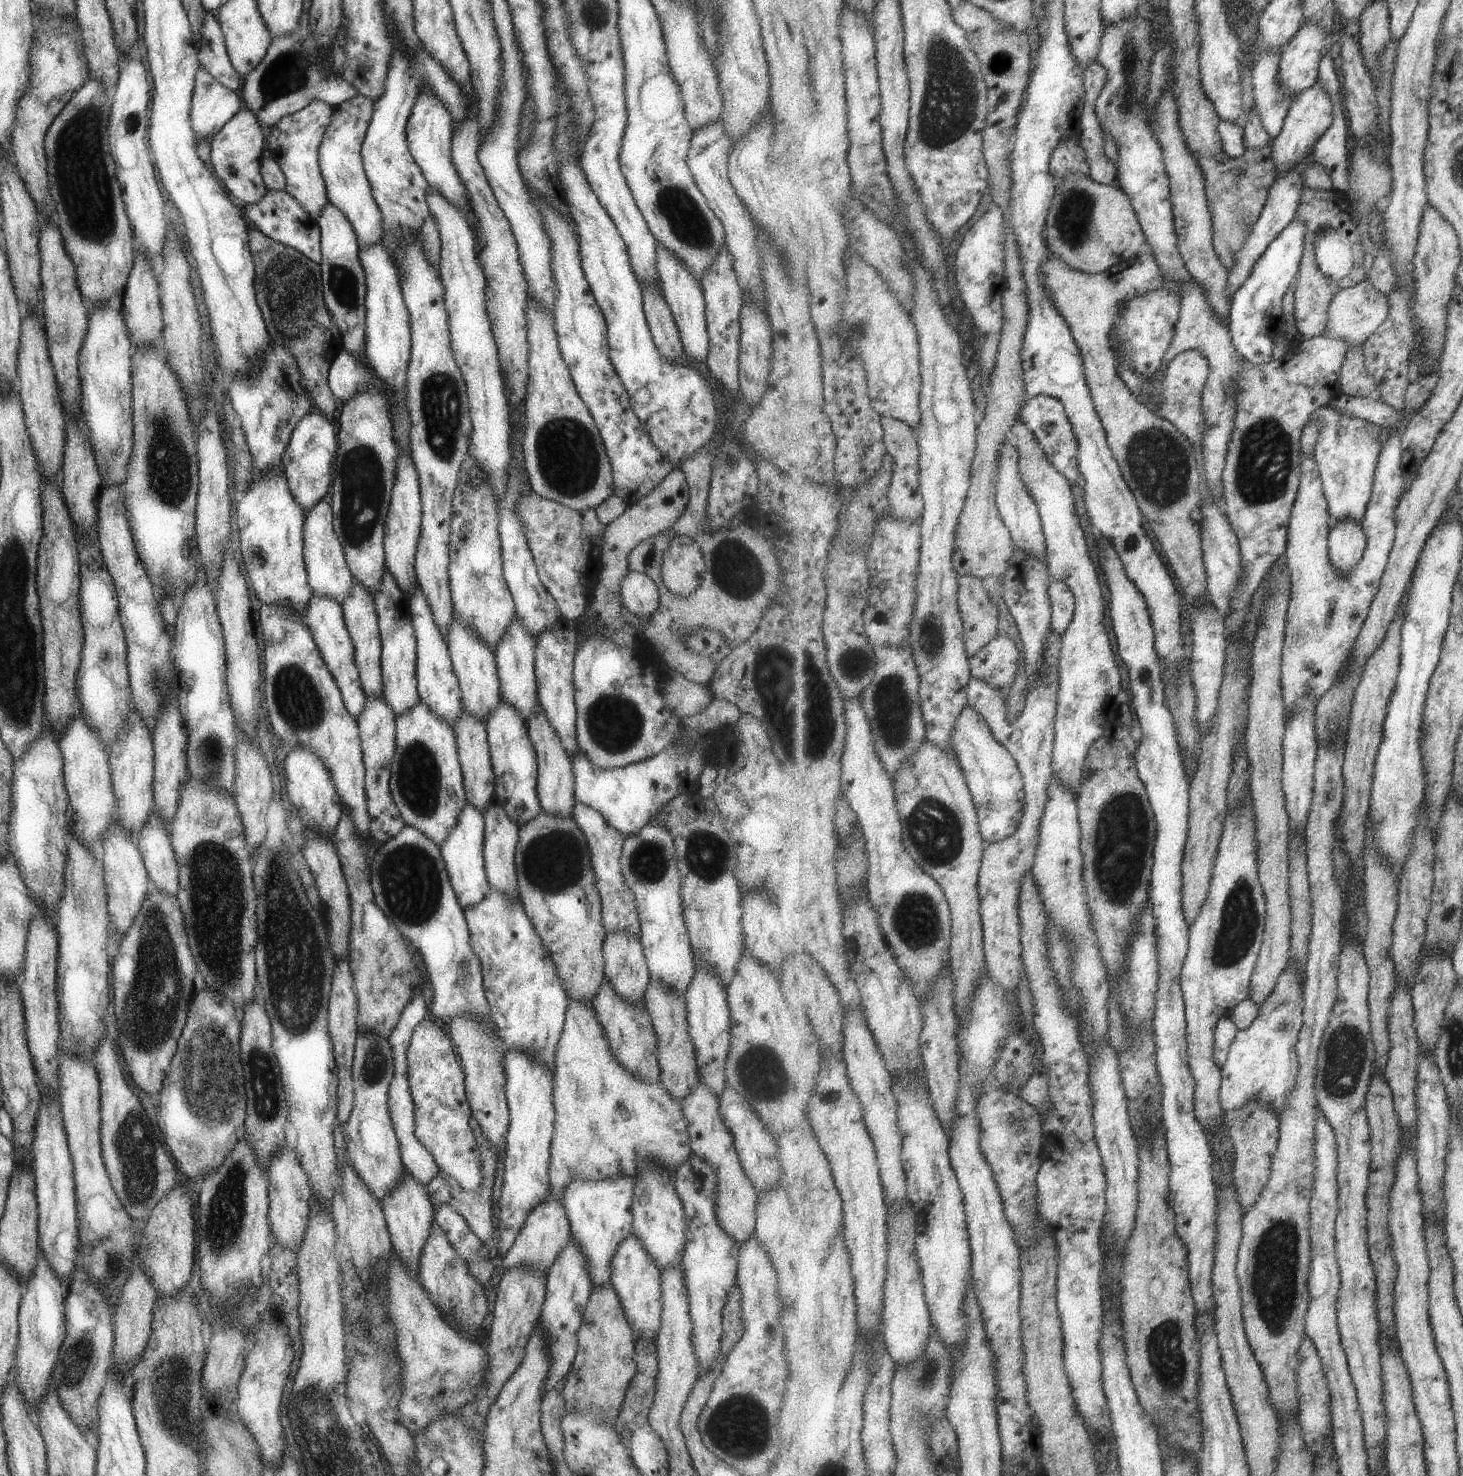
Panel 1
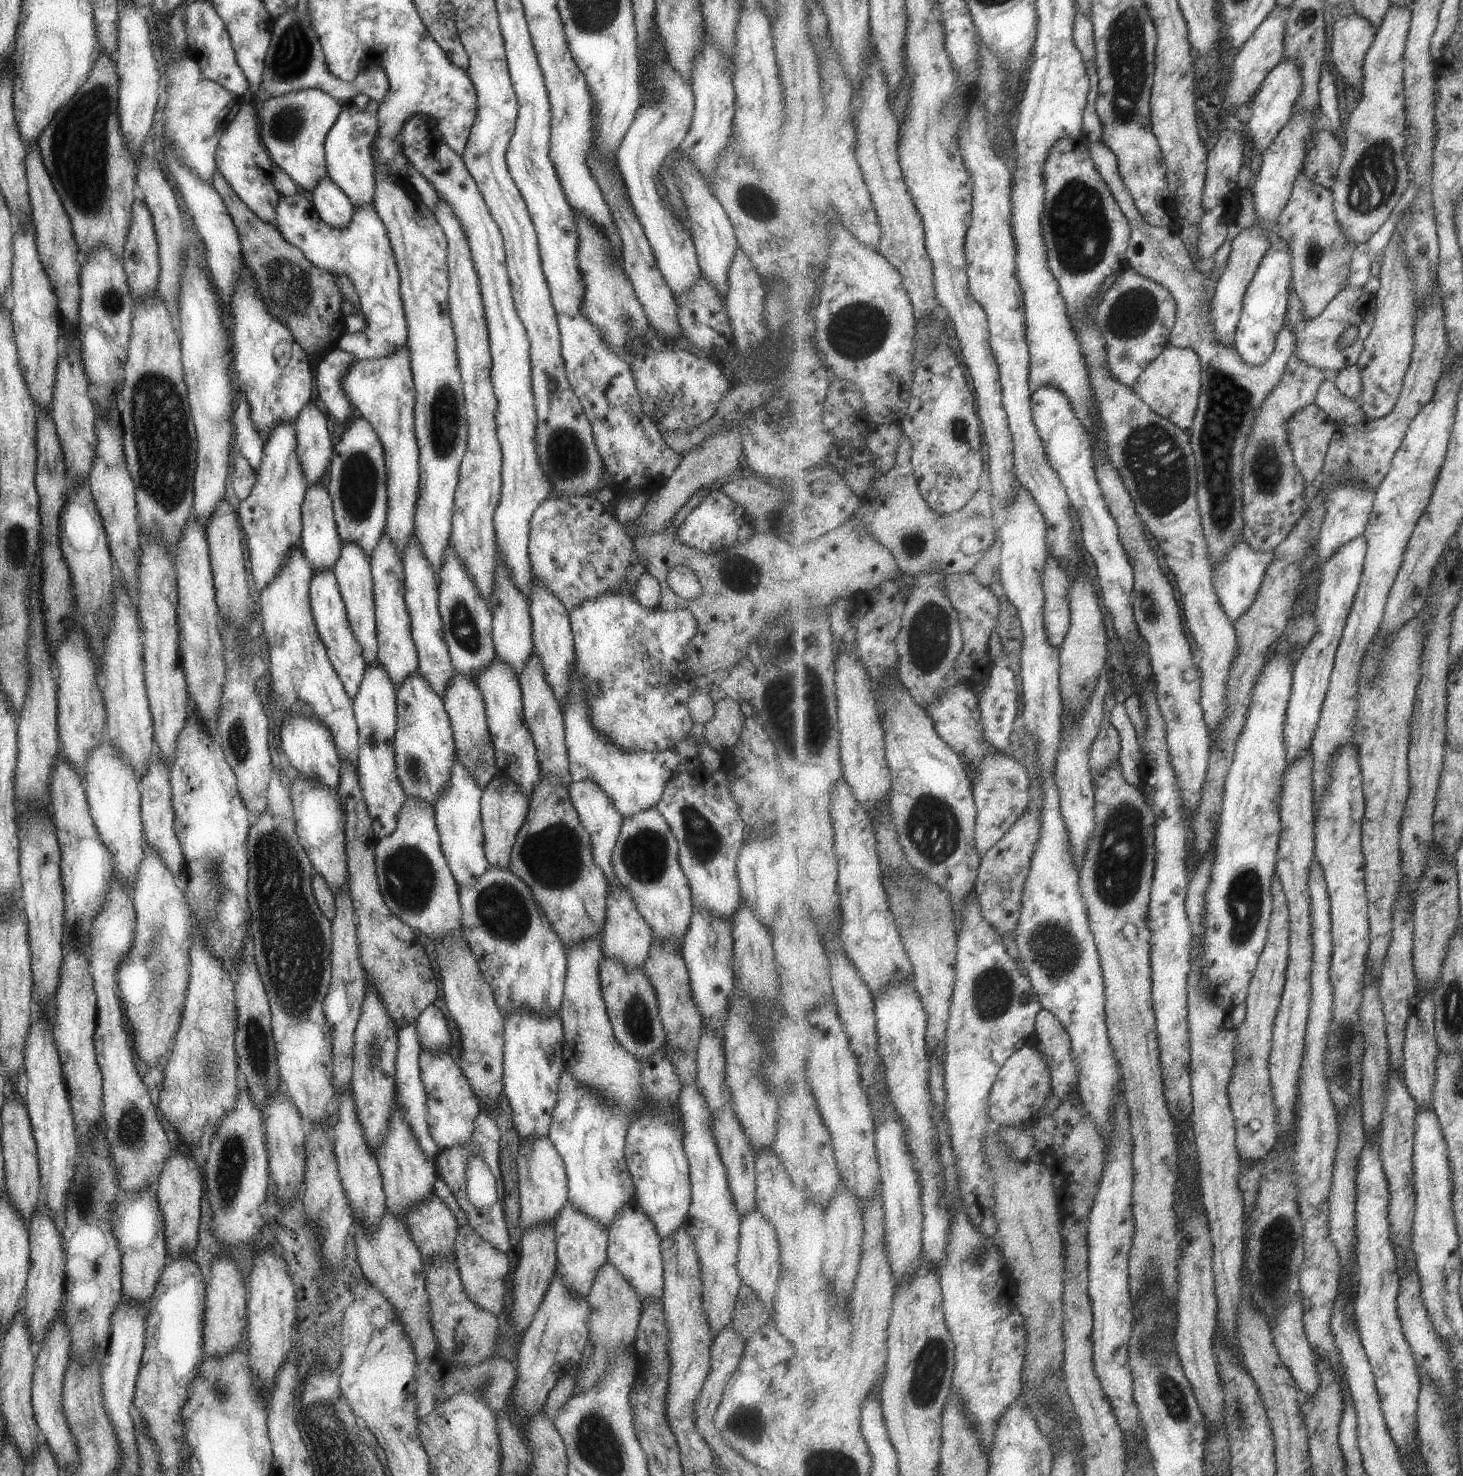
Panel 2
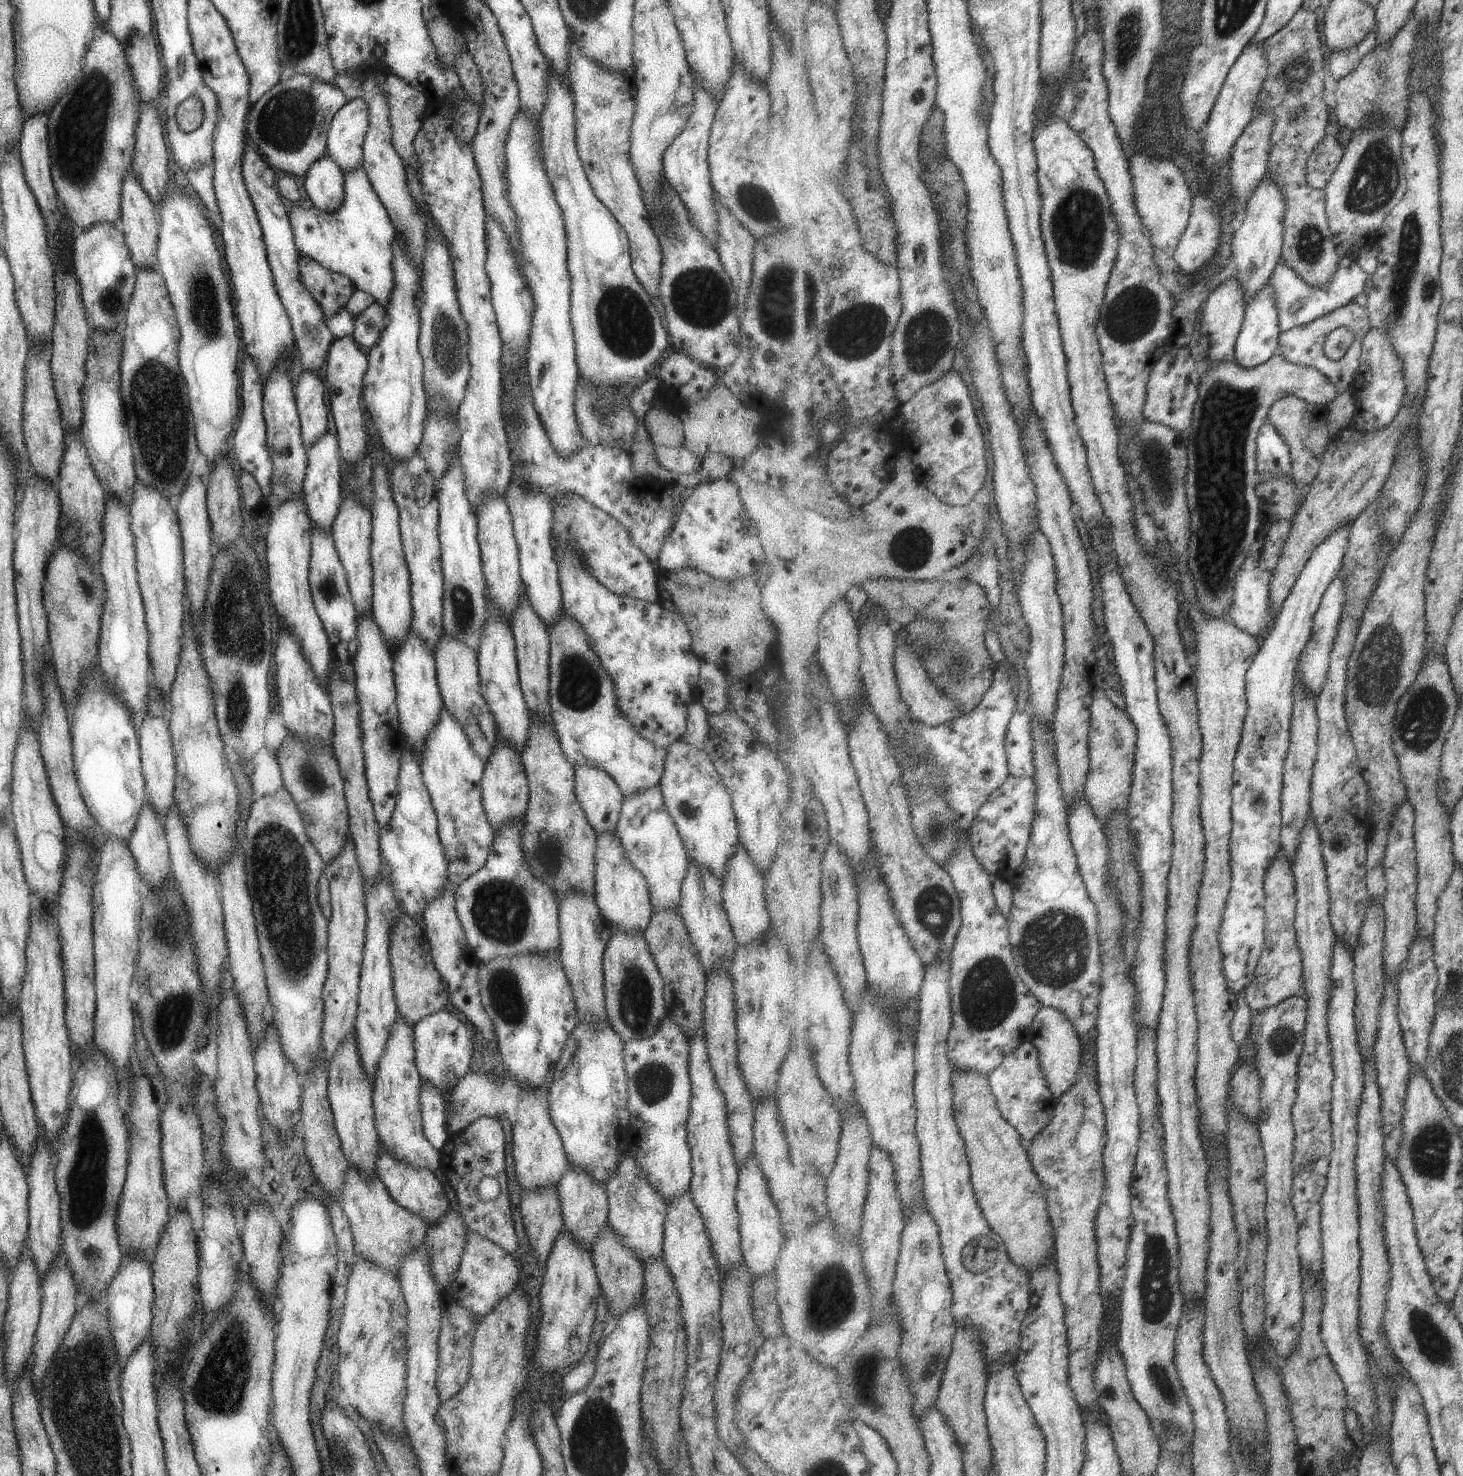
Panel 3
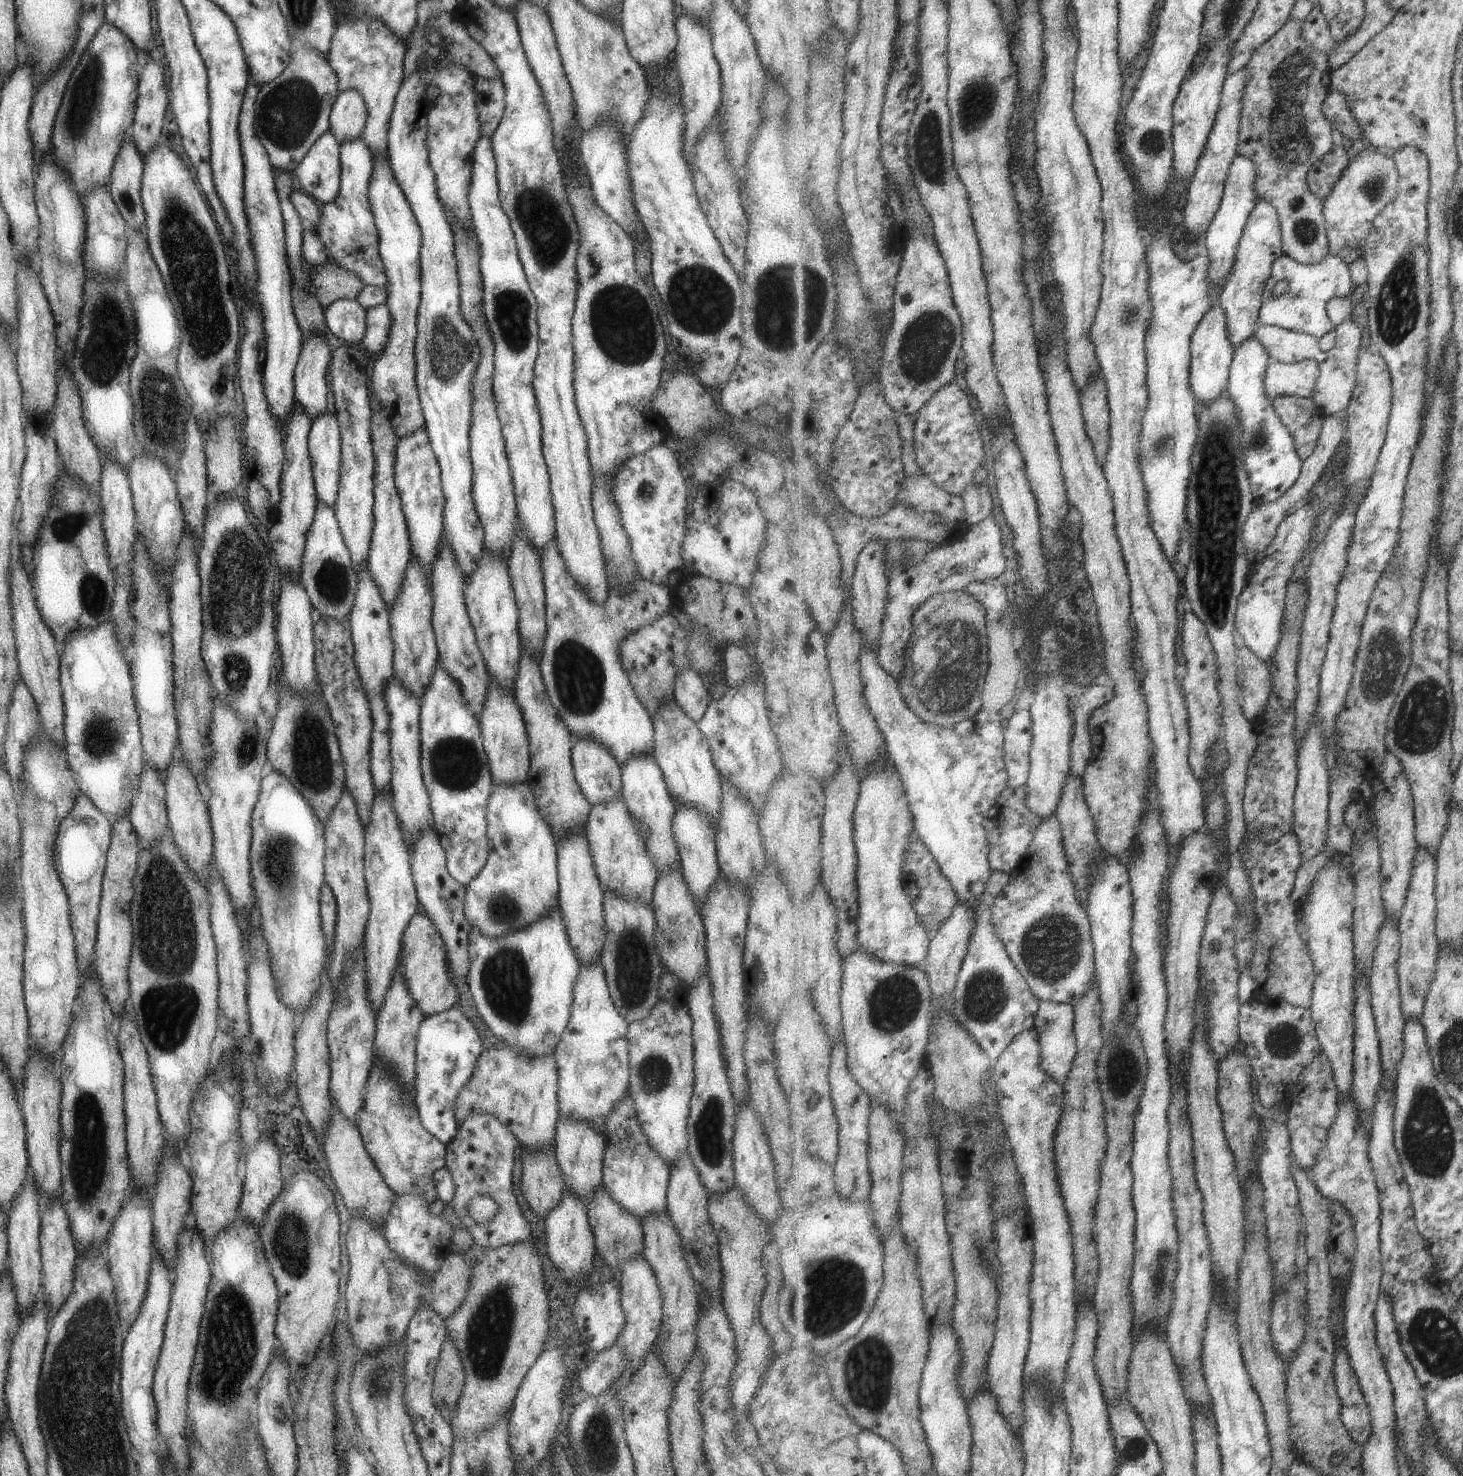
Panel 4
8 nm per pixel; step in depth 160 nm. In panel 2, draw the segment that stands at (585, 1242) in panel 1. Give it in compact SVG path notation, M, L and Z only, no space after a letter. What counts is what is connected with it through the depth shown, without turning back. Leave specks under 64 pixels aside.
M566 1073L559 1076L556 1096L547 1137L564 1166L567 1201L575 1211L608 1229L616 1212L634 1196L623 1154L629 1120Z

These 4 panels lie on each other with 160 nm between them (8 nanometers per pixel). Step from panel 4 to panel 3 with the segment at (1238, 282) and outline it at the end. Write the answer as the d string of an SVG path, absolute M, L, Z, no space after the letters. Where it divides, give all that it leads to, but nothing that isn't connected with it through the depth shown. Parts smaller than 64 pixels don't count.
M1268 172L1249 197L1244 219L1231 240L1232 260L1237 268L1235 276L1246 288L1246 306L1270 282L1277 265L1282 261L1286 213L1283 187L1273 177L1269 177Z

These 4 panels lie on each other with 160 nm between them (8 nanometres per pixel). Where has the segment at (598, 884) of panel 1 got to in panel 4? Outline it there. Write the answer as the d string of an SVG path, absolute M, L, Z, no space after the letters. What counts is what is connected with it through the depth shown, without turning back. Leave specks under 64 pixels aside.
M591 736L573 740L570 761L575 782L591 806L622 798L620 766L602 743Z

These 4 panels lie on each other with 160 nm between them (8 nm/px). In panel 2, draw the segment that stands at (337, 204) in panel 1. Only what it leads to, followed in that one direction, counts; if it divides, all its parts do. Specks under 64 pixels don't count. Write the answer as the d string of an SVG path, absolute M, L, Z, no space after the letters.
M365 95L343 101L341 112L323 142L326 175L343 194L347 194L352 207L373 203L373 161L369 149L377 131L378 106Z

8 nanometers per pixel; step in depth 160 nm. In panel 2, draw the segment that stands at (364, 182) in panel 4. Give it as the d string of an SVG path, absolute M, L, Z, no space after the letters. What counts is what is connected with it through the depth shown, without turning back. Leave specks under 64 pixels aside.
M298 190L293 196L279 195L279 202L275 206L275 229L284 240L287 240L291 246L300 251L310 264L330 274L343 274L351 280L353 290L357 292L357 298L359 298L359 311L363 312L363 316L365 316L365 328L361 332L355 332L355 334L343 334L340 340L337 340L336 348L345 350L345 352L349 352L361 360L389 356L391 352L395 352L397 348L405 345L406 324L399 293L399 272L387 237L387 230L385 230L383 222L379 220L373 204L357 204L353 207L353 216L351 216L345 229L331 228L317 216L317 212L314 212L311 204L304 199L301 191Z

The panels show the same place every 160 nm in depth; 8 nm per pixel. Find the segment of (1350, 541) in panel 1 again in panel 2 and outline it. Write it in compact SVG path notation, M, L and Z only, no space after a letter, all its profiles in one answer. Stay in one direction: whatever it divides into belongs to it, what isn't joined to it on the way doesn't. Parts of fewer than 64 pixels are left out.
M1365 536L1355 538L1345 544L1331 560L1321 566L1323 578L1318 588L1317 610L1315 610L1315 626L1317 632L1303 656L1294 668L1294 684L1288 708L1287 724L1285 724L1285 744L1289 752L1289 764L1297 762L1297 758L1305 756L1312 748L1311 740L1320 724L1321 712L1332 680L1336 655L1348 624L1349 614L1356 602L1367 557L1367 540Z

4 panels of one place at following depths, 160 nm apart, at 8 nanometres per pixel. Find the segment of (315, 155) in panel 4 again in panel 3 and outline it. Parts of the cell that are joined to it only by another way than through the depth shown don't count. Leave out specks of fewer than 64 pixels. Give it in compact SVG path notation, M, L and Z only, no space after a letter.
M327 154L309 165L304 179L303 188L315 208L330 213L340 207L344 195L344 176Z

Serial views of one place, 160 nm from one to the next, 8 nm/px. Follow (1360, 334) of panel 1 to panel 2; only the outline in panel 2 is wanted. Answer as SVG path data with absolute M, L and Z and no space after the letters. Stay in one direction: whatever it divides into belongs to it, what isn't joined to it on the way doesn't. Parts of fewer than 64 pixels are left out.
M1347 287L1341 292L1327 310L1317 318L1310 319L1304 326L1295 332L1297 336L1297 348L1294 353L1309 366L1315 366L1319 370L1329 371L1332 376L1356 366L1359 363L1361 354L1364 350L1365 339L1356 338L1356 341L1348 348L1339 346L1341 334L1349 328L1355 326L1359 332L1367 332L1369 336L1373 329L1375 321L1375 312L1377 312L1377 298L1374 294L1365 292L1363 288Z

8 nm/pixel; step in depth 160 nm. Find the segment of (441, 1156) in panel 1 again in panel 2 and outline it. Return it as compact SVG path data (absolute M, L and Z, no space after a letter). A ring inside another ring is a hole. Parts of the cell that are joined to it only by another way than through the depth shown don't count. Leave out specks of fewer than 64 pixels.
M427 1050L419 1052L419 1073L421 1082L427 1092L427 1124L429 1124L429 1136L439 1146L439 1151L451 1148L455 1144L463 1144L469 1140L469 1134L473 1130L473 1120L479 1114L479 1100L471 1091L467 1078L451 1060L448 1052L441 1054L429 1054ZM471 1156L465 1162L466 1196L475 1208L490 1206L497 1202L499 1190L496 1189L491 1172L481 1158Z

